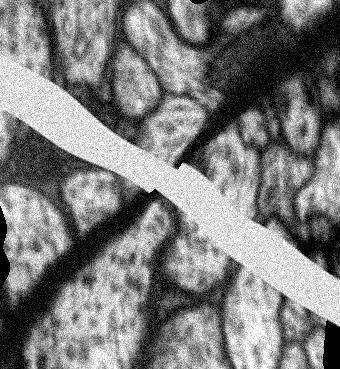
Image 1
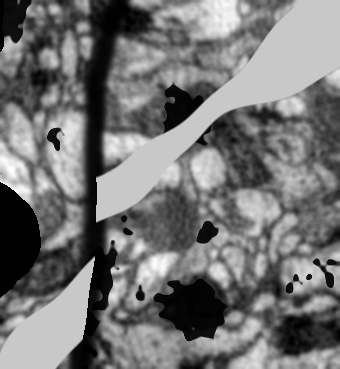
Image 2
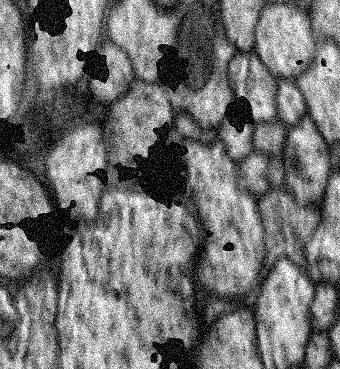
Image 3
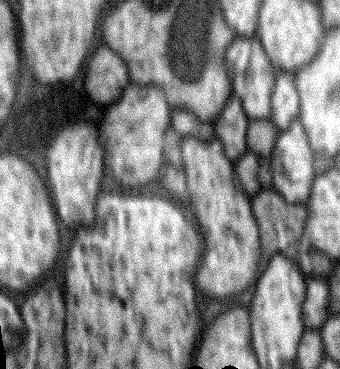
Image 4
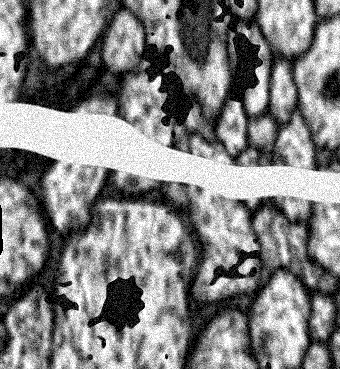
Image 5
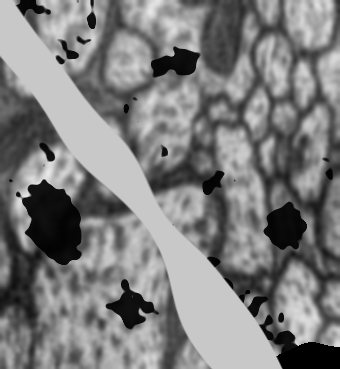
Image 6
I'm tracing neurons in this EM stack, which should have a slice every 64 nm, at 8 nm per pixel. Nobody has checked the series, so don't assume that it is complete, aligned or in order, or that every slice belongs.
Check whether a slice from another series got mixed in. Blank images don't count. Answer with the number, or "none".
2

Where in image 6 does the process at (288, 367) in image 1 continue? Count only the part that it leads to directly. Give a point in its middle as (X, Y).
(333, 340)

